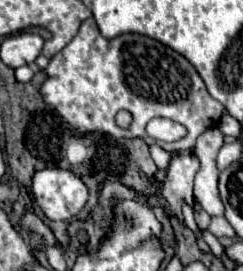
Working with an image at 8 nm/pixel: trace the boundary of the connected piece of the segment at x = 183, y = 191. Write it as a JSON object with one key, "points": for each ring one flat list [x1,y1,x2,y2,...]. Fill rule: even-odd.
{"points":[[192,152,174,156,174,162,170,164,170,170,168,170,164,186,162,186,162,194,168,202,168,208,164,210,166,216,172,212,182,220,182,200,192,204,192,200,194,200,192,186,194,186,194,176,196,176,198,168,200,168,200,162]]}

